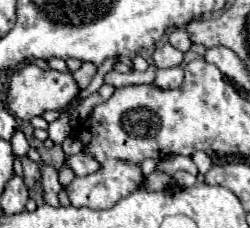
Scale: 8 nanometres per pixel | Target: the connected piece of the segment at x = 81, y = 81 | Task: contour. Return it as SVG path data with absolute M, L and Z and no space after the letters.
M82 62L82 66L80 66L76 72L72 72L72 74L74 74L74 78L76 78L78 86L84 90L84 88L90 84L90 80L94 78L94 74L96 74L96 72L98 72L96 64L88 64L88 62Z

